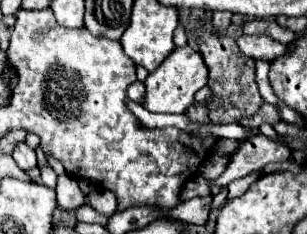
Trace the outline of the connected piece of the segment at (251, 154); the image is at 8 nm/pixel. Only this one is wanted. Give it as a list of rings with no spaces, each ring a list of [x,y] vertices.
[[[256,136],[242,144],[242,148],[234,154],[232,162],[228,164],[226,172],[216,180],[218,186],[226,186],[232,180],[244,178],[254,170],[262,170],[264,164],[268,162],[280,162],[280,160],[290,160],[290,148],[282,142],[270,140],[266,136]]]

